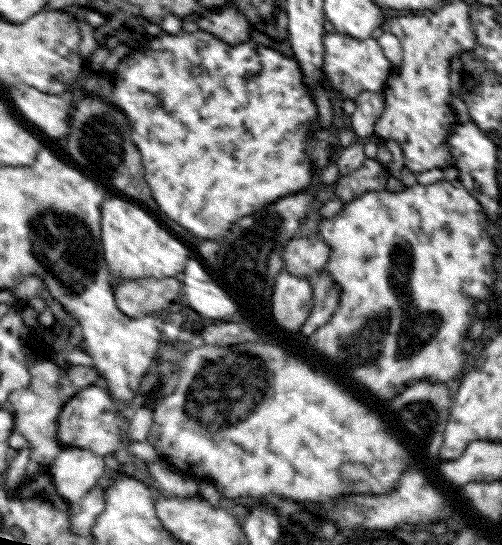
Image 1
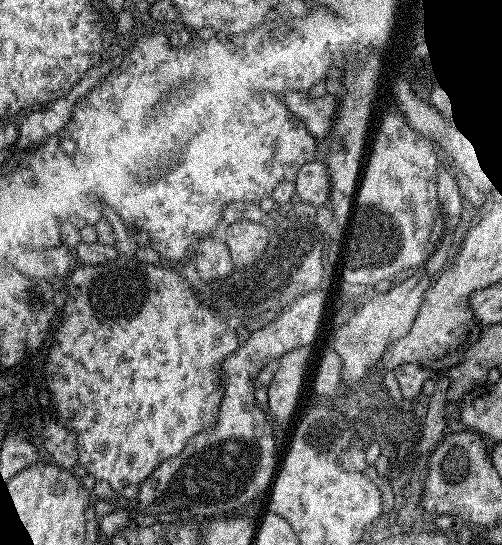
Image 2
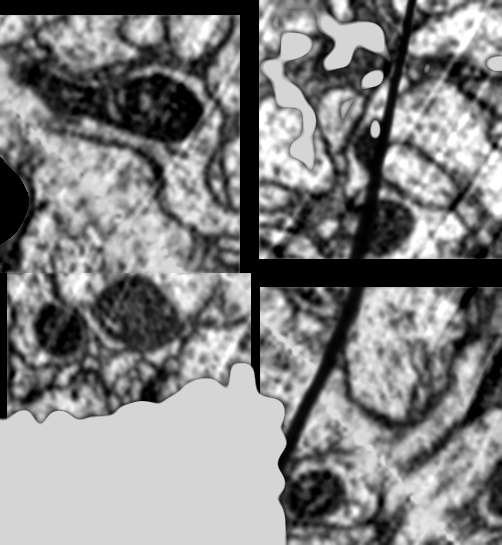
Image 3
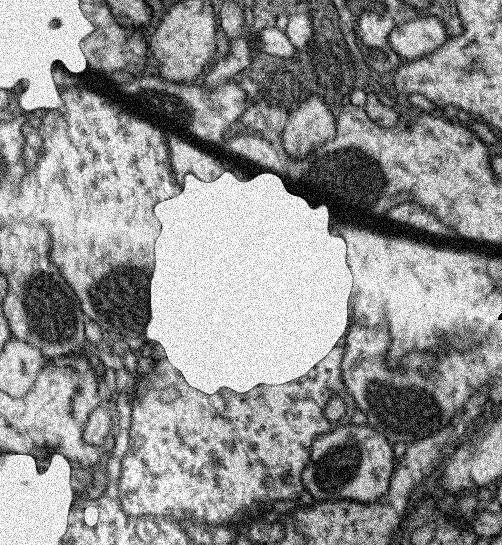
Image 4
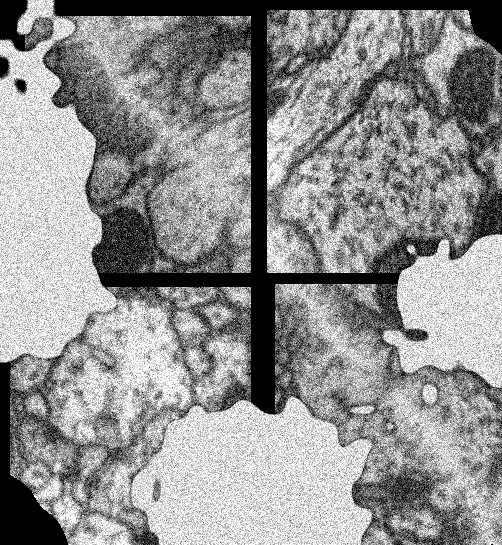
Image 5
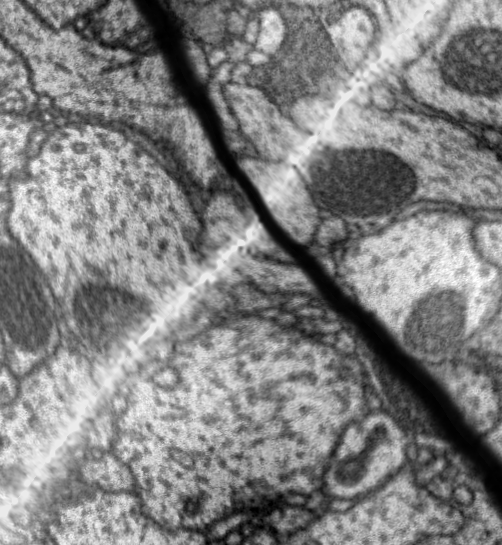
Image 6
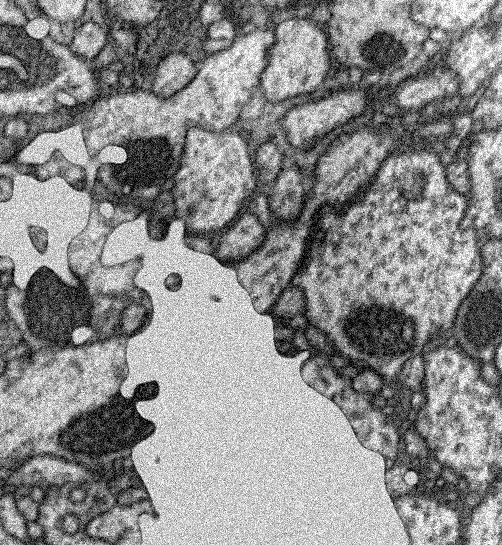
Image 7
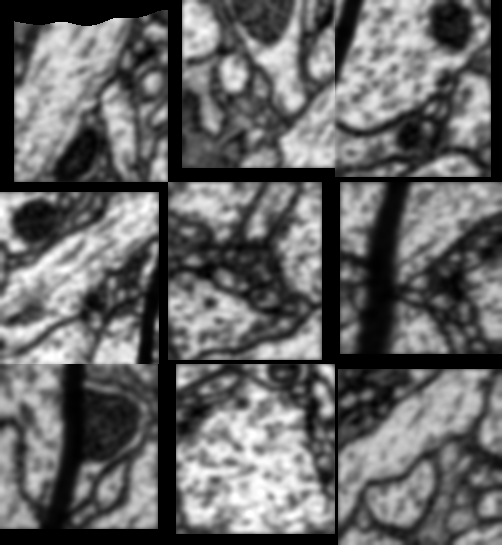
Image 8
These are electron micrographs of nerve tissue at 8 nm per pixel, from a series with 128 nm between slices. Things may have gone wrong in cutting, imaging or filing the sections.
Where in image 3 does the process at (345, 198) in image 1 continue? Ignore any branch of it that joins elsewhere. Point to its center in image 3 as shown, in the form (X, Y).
(148, 374)

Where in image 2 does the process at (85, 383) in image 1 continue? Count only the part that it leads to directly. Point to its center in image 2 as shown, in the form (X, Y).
(410, 376)

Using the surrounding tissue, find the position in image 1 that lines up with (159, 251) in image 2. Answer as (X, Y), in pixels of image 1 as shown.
(328, 208)

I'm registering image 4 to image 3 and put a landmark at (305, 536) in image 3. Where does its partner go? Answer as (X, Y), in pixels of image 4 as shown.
(326, 514)

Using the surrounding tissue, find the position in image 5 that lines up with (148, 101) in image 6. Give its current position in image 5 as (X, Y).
(329, 101)

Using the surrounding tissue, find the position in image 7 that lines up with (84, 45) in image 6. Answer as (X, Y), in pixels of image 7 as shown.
(435, 54)

